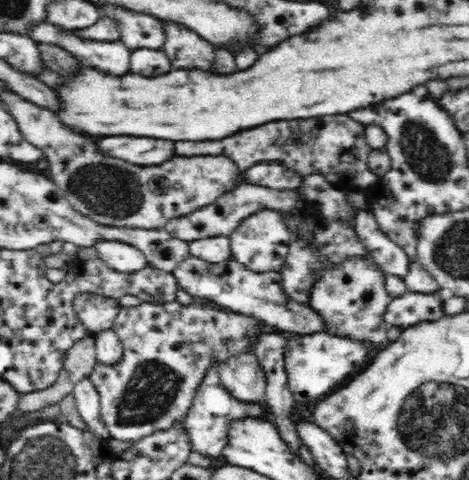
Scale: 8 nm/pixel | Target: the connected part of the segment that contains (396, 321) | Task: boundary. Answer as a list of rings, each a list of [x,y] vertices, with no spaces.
[[[409,292],[395,297],[385,308],[385,326],[401,328],[401,326],[415,326],[421,322],[440,320],[444,314],[441,311],[441,302],[445,292]]]

